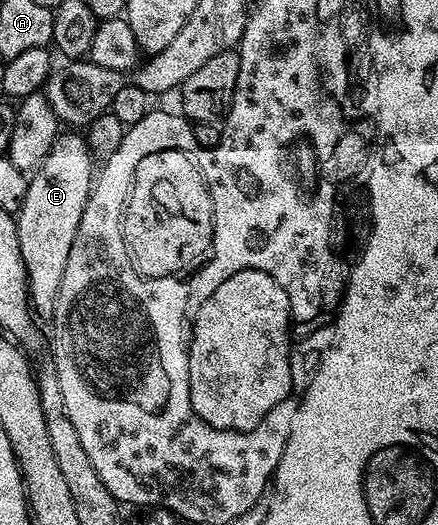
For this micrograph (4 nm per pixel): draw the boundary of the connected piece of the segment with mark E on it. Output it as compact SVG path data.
M59 134L45 161L30 175L28 194L16 215L20 257L24 257L30 301L39 316L50 317L54 314L60 281L64 277L64 265L68 265L68 253L72 253L72 241L76 241L76 233L80 229L90 189L96 178L96 159L90 153L85 134L70 134L74 135Z

